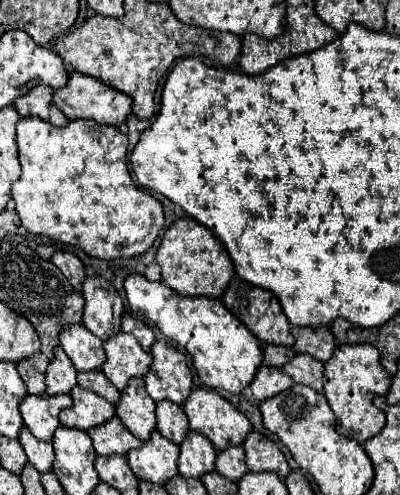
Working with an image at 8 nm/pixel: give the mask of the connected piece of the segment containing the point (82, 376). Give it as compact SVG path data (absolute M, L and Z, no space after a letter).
M81 371L77 375L77 383L79 383L79 387L101 395L111 405L117 405L117 399L121 399L121 393L113 387L113 383L101 371Z

